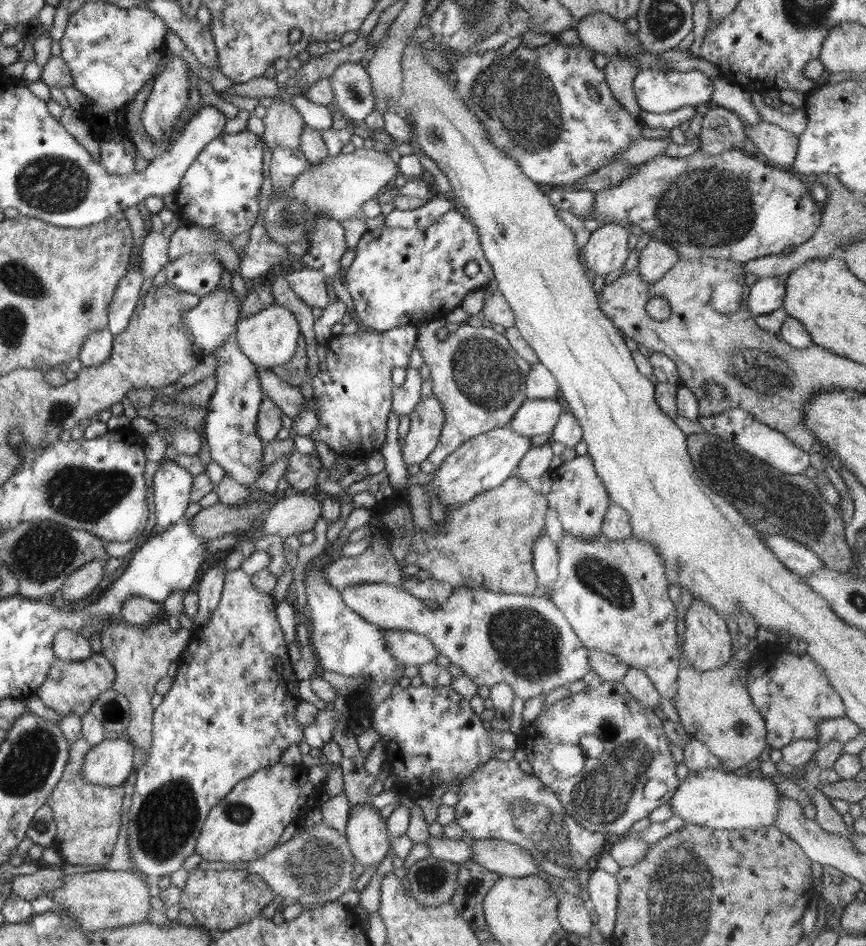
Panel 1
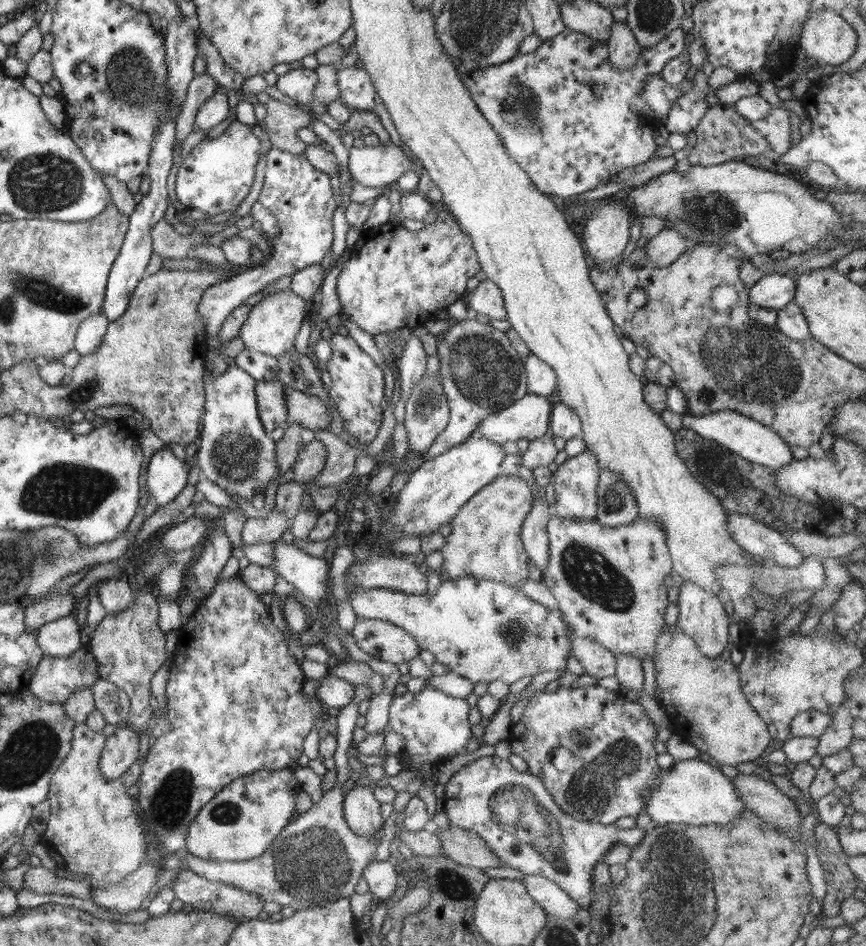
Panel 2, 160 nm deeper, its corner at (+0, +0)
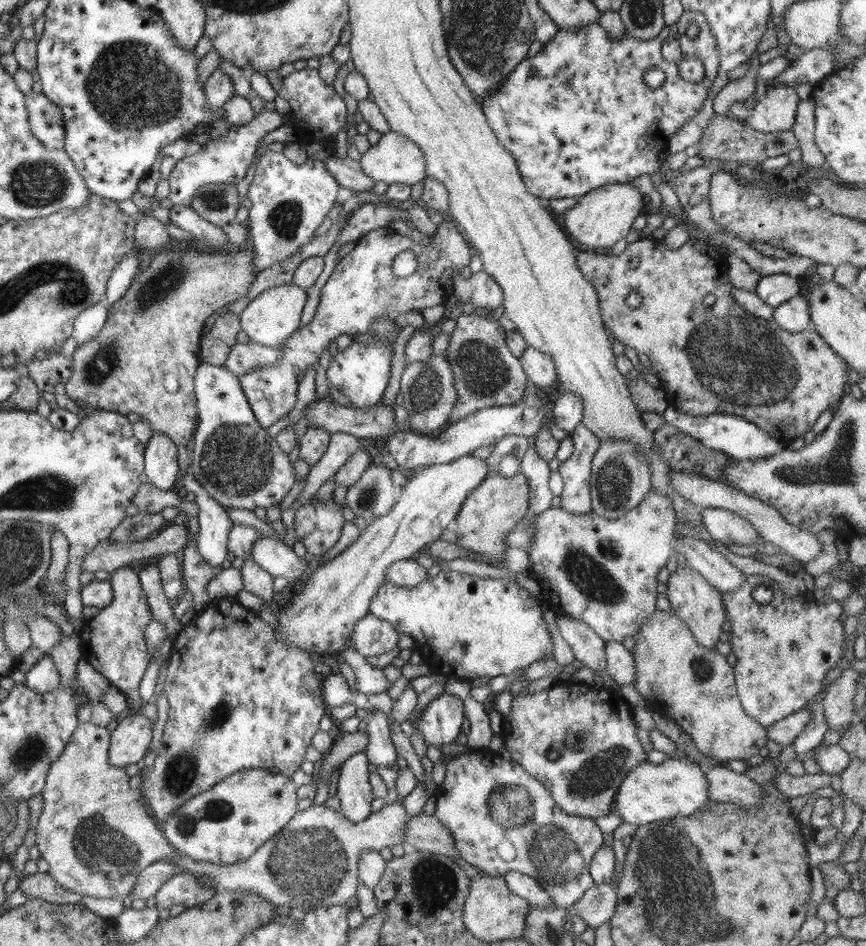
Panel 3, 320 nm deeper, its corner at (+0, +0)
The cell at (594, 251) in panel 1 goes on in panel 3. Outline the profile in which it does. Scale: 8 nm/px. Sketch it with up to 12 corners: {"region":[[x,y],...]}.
{"region":[[630,183],[593,188],[566,210],[567,236],[606,251],[645,213]]}

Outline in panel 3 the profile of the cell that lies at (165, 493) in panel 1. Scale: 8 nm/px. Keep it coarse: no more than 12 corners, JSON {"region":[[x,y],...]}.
{"region":[[153,431],[145,445],[147,480],[177,488],[180,457],[168,435]]}

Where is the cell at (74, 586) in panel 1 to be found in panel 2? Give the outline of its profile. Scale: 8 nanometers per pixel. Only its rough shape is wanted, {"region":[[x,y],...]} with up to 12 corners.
{"region":[[71,588],[25,608],[34,631],[75,612]]}

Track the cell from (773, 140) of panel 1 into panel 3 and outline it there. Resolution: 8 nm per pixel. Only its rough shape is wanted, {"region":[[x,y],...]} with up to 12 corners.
{"region":[[770,86],[744,122],[765,133],[791,131],[794,87]]}

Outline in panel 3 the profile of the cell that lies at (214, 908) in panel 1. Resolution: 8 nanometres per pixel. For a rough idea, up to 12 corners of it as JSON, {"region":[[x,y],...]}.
{"region":[[179,870],[158,889],[159,908],[201,905],[216,893]]}

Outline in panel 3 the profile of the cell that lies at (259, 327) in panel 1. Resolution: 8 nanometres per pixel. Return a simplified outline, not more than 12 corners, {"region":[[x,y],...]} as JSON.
{"region":[[268,288],[239,315],[252,342],[282,348],[300,328],[307,291]]}

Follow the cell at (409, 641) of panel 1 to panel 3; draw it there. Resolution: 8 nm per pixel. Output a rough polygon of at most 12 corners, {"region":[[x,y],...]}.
{"region":[[368,614],[354,625],[352,644],[363,657],[396,648],[392,624]]}

